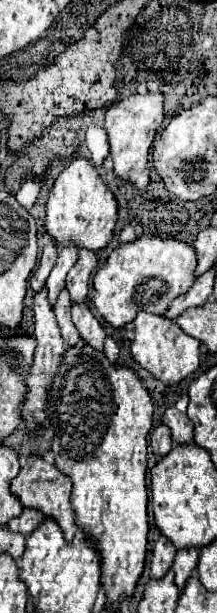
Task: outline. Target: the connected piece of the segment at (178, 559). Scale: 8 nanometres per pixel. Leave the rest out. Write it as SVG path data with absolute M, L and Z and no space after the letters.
M181 550L175 554L173 572L175 572L175 584L179 590L183 590L187 578L193 576L195 566L197 566L197 558L199 558L197 550Z

